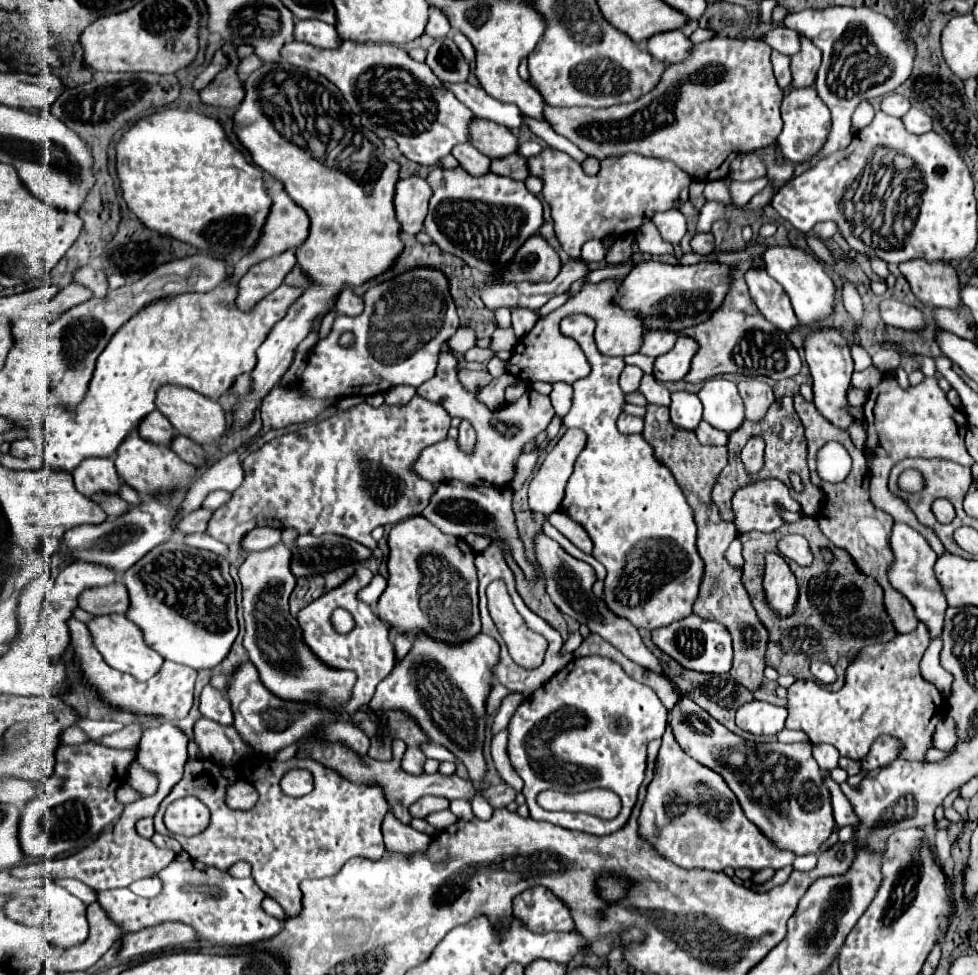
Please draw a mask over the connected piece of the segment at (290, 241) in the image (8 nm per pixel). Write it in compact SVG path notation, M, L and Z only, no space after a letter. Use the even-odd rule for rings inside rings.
M274 182L274 184L268 188L268 196L272 198L272 208L270 208L270 214L268 214L268 218L266 218L266 222L264 222L264 228L262 228L262 232L260 232L260 240L258 240L258 244L254 244L252 250L236 264L236 268L234 268L232 274L230 274L228 284L236 284L236 282L242 278L242 274L246 274L246 270L248 270L250 266L258 264L260 260L266 260L266 258L270 258L270 256L276 256L276 254L280 254L280 252L284 252L284 250L296 250L296 248L300 248L302 242L308 238L310 220L308 220L306 212L292 202L292 198L286 194L284 186L282 186L280 182Z

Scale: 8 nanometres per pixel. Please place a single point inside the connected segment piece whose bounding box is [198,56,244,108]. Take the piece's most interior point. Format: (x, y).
(225, 90)

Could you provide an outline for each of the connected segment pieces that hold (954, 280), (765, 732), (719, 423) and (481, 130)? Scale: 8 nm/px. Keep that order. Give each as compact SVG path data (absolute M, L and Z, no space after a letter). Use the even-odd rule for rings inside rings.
M908 260L900 264L902 276L908 280L912 294L928 304L938 308L960 308L958 296L958 276L950 264L944 262L924 262L924 260Z
M752 700L738 708L736 712L736 724L738 728L760 734L760 736L774 736L784 728L786 722L786 708L774 706L768 702Z
M724 378L706 380L698 392L704 406L704 420L724 432L736 430L744 422L744 406L736 384Z
M480 118L472 120L472 124L468 126L470 126L468 142L472 142L472 146L476 146L488 158L502 158L512 152L518 152L518 140L508 128Z

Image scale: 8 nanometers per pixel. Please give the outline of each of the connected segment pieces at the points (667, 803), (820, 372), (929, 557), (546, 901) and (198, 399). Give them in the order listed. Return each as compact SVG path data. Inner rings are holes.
M666 728L662 736L662 746L656 758L656 776L648 786L646 800L642 804L642 812L638 818L640 834L646 838L654 848L670 862L682 866L682 868L706 868L720 872L728 866L732 868L750 868L750 870L762 870L762 868L784 868L792 864L796 858L794 852L780 850L768 840L742 812L734 792L726 786L724 778L716 774L714 770L702 766L700 762L692 760L686 752L682 752L680 744L676 744L672 736L672 728Z
M822 330L814 332L804 342L806 350L806 362L810 366L810 374L814 380L814 404L818 412L830 420L834 426L848 430L854 424L854 416L850 414L848 404L848 388L850 388L850 376L854 370L854 362L850 358L850 350L846 346L846 340L836 330ZM830 346L830 348L828 348Z
M896 524L892 528L892 536L890 536L890 548L892 548L892 554L894 554L894 562L888 566L888 580L890 584L902 592L910 604L914 606L916 610L916 616L918 620L922 620L928 630L930 630L930 636L940 636L942 632L942 622L944 622L944 610L948 608L946 606L946 598L940 590L940 584L932 572L934 568L934 562L936 562L936 552L928 546L928 542L910 526L906 524Z
M528 888L524 894L514 898L514 916L520 918L526 928L536 934L548 932L576 932L570 908L558 900L558 896L544 888Z
M164 384L164 388L160 388L160 392L156 392L156 410L160 410L164 416L168 416L168 420L172 420L172 426L180 434L196 440L202 446L220 444L222 436L228 430L228 422L226 422L222 406L218 402L214 402L214 400L208 400L202 394L192 392L190 388Z

